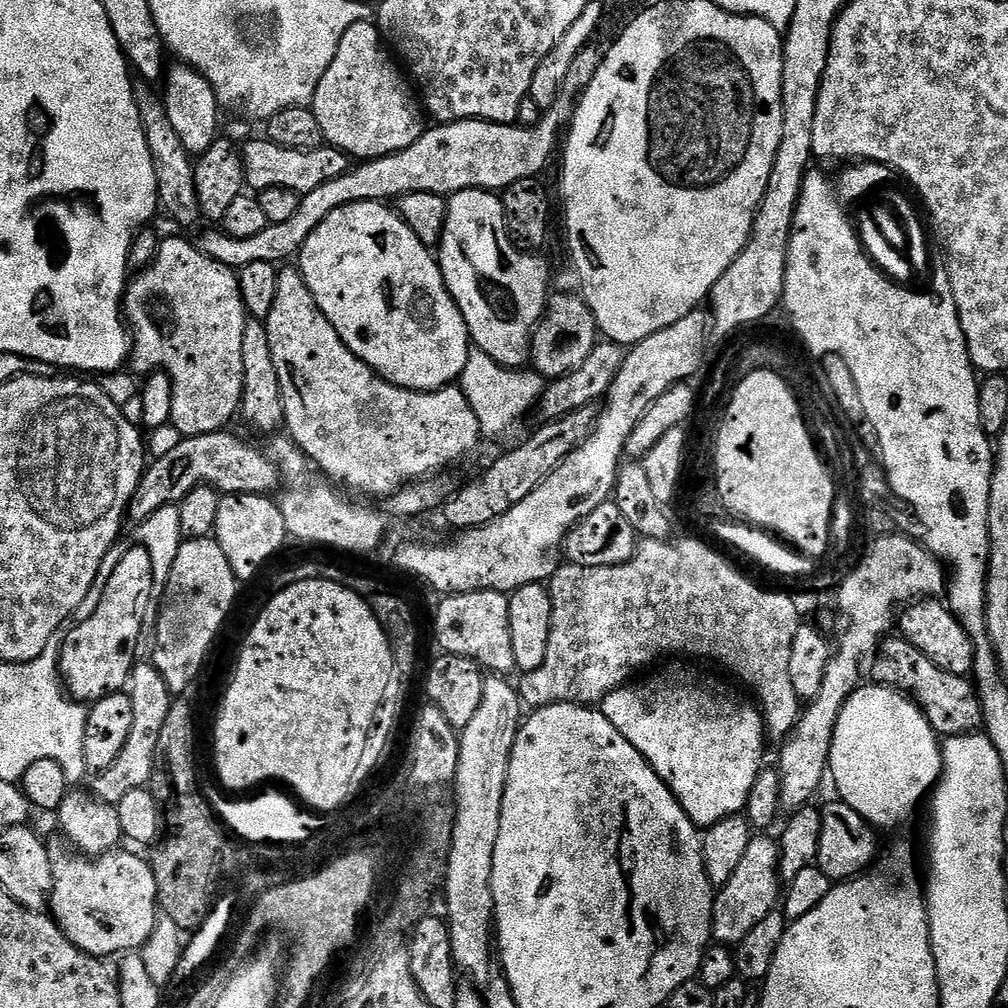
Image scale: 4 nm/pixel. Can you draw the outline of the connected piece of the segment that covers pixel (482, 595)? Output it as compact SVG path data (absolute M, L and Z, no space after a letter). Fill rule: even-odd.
M480 590L466 594L445 595L444 600L436 608L436 640L440 643L439 651L449 656L470 658L480 665L485 673L495 674L501 678L511 677L511 672L517 671L514 660L514 645L510 639L510 602L503 592Z

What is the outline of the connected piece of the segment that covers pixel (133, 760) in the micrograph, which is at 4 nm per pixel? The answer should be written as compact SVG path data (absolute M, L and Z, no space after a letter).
M137 662L132 666L132 675L126 685L130 698L130 706L134 706L134 726L130 730L130 738L126 738L126 746L122 746L122 754L114 758L114 766L99 773L92 784L91 795L102 803L117 805L133 790L148 788L152 777L158 771L158 753L162 738L162 725L166 723L166 714L170 714L170 706L174 693L166 686L162 674L151 662Z

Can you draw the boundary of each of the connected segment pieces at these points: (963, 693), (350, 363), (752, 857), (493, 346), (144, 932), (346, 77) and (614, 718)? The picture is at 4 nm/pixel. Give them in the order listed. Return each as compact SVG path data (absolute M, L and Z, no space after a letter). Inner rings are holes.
M892 634L881 640L872 664L872 676L877 685L903 692L924 712L924 717L936 731L937 737L967 736L984 723L980 694L968 676L946 674L926 654L922 654L903 635Z
M284 266L277 274L278 290L274 293L274 307L270 309L267 318L268 333L270 334L270 354L274 354L274 370L278 370L278 386L282 386L282 406L284 407L284 428L287 435L304 451L304 455L317 469L320 468L329 476L329 481L337 485L345 484L348 488L353 488L356 492L365 492L368 496L380 496L387 498L405 484L412 483L413 480L422 480L433 474L439 473L447 466L451 460L460 460L463 456L468 456L476 447L482 443L478 418L474 418L474 410L470 410L470 402L466 402L464 391L458 386L440 388L437 392L411 392L405 388L395 388L389 380L383 380L370 365L364 364L353 354L351 350L338 338L334 326L322 314L318 302L314 302L314 294L310 294L310 286L302 278L299 267Z
M753 835L750 846L746 846L746 854L742 862L738 862L730 882L726 882L715 893L712 901L712 938L715 943L725 946L739 944L754 926L766 914L777 907L782 896L782 881L780 879L780 853L775 839L767 840L767 835Z
M471 188L447 197L447 202L448 217L438 245L438 263L444 284L466 322L471 343L479 351L490 354L494 362L507 368L523 369L529 363L532 334L550 295L548 264L540 254L529 254L513 244L508 235L508 222L504 219L504 202L497 193Z
M53 847L52 857L52 891L50 893L50 915L59 928L86 954L97 958L109 958L117 954L131 953L143 949L144 943L152 936L158 919L158 901L156 883L151 863L132 852L113 850L103 856L89 858L75 851L63 852Z
M359 20L356 24L352 24L350 30L342 34L342 42L338 42L338 54L334 54L330 70L322 74L322 82L318 82L318 90L310 105L318 126L321 127L323 139L339 152L345 152L348 157L360 162L377 160L380 156L389 156L398 150L406 150L406 146L413 144L426 131L426 123L424 124L426 116L413 85L399 67L396 69L392 65L393 57L386 48L384 53L383 47L385 48L385 45L382 43L380 29L375 23Z
M660 680L654 681L653 684L636 683L632 682L623 688L616 688L600 701L598 710L607 718L610 726L614 726L614 730L618 730L618 734L622 734L622 738L626 738L626 742L630 742L630 746L634 746L634 750L638 750L638 754L642 754L642 758L646 758L648 765L658 773L660 781L674 794L674 798L682 806L684 813L691 818L697 829L707 830L710 825L722 822L728 816L743 813L748 804L751 788L754 786L757 776L760 775L764 764L762 762L764 760L766 729L759 707L755 703L743 704L740 700L731 700L728 696L715 696L714 693L707 692L704 688L695 688L692 684L663 684Z

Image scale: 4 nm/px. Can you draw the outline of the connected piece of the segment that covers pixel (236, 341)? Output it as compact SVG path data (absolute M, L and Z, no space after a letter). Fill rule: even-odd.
M172 236L169 240L164 240L160 244L160 249L156 252L156 257L152 260L152 265L145 272L140 272L127 281L124 298L122 301L122 315L126 321L126 327L130 333L130 368L133 373L162 371L168 375L172 383L172 419L171 427L176 428L181 437L197 436L198 434L210 434L219 432L229 427L228 423L240 411L240 399L244 389L244 371L242 370L242 330L246 330L246 322L250 318L244 310L242 294L239 290L239 278L233 269L227 268L222 262L210 258L195 243L188 240L179 240Z

